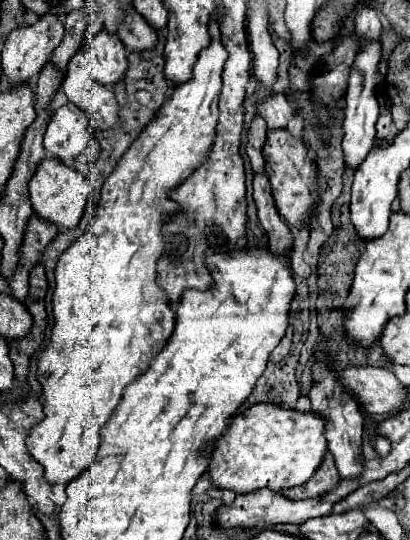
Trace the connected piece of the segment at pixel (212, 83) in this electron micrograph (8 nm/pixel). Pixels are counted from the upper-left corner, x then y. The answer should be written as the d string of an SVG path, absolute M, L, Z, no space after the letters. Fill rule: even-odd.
M211 26L209 30L213 40L205 50L201 50L193 68L193 78L171 92L159 114L123 154L113 174L103 184L97 214L89 232L85 232L71 248L67 248L57 262L53 330L47 348L41 350L37 360L37 380L43 386L41 402L45 418L35 424L25 438L29 456L43 466L45 480L51 484L71 482L93 464L101 444L99 430L119 404L123 388L143 370L147 370L151 358L159 352L159 346L155 346L155 340L151 338L151 326L161 324L165 328L161 342L169 340L171 332L167 332L167 328L171 328L175 312L165 290L157 283L155 262L165 248L161 226L167 222L167 218L171 218L173 208L177 208L171 200L167 200L167 190L181 184L187 176L193 174L195 168L205 162L215 136L221 72L227 60L227 50L219 40L219 26Z

